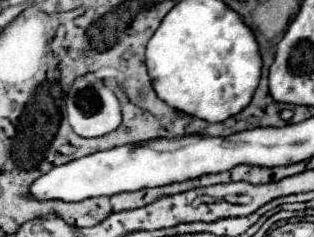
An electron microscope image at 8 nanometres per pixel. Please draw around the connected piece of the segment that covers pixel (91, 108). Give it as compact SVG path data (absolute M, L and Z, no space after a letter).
M86 74L72 84L72 90L66 96L66 110L68 110L68 120L72 130L82 138L98 138L98 136L110 134L122 122L118 98L94 74Z

